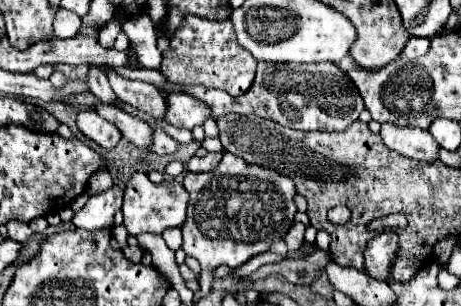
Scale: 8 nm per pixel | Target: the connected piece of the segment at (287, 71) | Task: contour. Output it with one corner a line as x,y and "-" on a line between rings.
259,62
253,86
239,98
231,98
223,90
211,90
201,86
193,86
185,90
177,84
167,84
167,88
171,92
185,92
207,102
213,108
215,118
225,116
229,112
257,114
261,118
269,118
273,122
279,122
281,126
295,128
295,130
341,132
347,126
351,126
351,122
355,122
359,114
365,110
359,90
355,90
351,78
347,78
347,74
341,72
333,62
321,62
321,64

